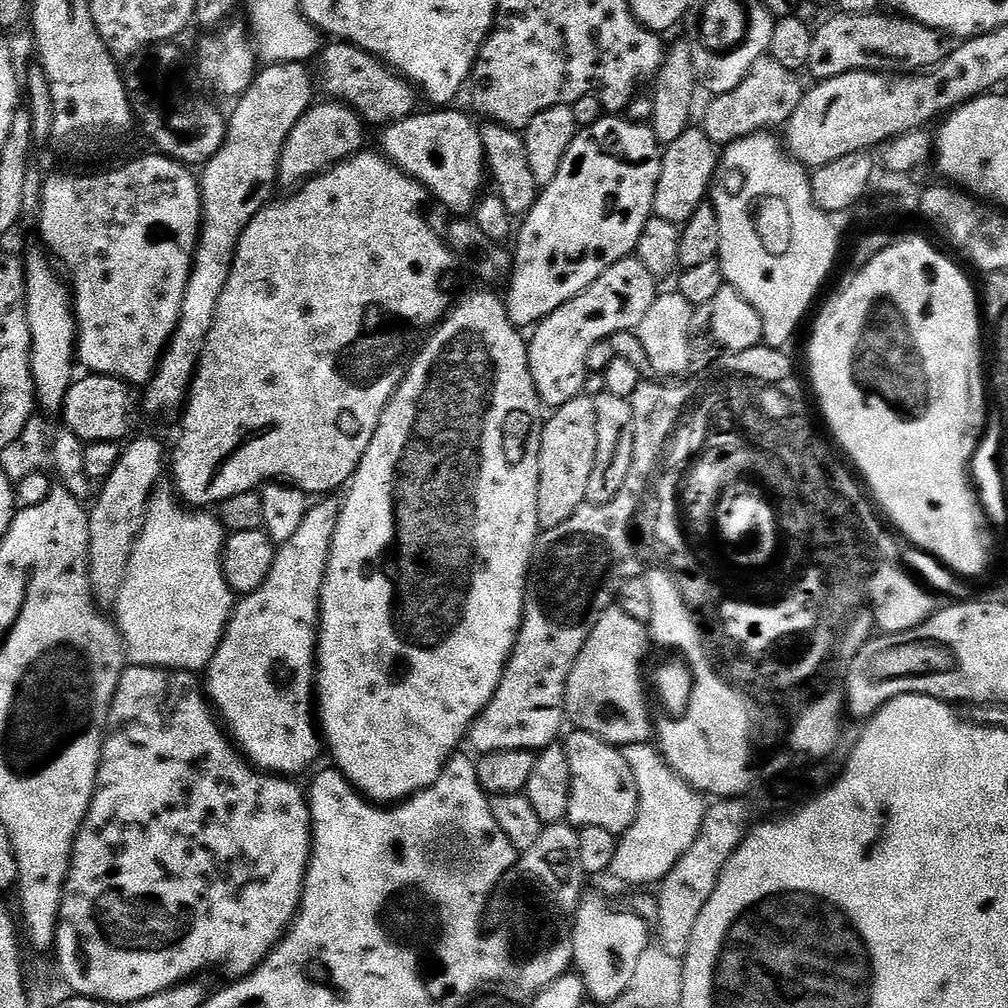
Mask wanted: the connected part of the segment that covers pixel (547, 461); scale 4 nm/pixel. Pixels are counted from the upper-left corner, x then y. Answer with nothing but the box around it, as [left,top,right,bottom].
[538,394,598,529]

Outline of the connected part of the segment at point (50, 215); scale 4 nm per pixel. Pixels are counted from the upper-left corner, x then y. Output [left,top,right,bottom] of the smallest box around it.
[38,154,202,386]

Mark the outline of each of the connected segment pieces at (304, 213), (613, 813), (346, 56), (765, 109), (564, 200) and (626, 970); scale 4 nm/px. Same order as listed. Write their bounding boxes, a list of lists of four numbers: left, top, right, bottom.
[[170,150,458,510],[564,730,638,834],[314,42,418,125],[702,56,806,146],[506,114,662,330],[572,895,650,1006]]

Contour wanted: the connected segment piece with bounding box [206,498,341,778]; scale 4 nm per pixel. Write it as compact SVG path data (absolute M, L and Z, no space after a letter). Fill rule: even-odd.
M324 498L321 504L313 503L309 507L306 518L302 518L302 526L298 526L294 538L290 542L279 545L276 548L276 557L272 563L270 574L266 582L257 592L249 592L243 597L244 600L235 605L232 609L232 615L228 617L228 628L224 632L220 645L216 648L214 658L210 661L206 669L208 675L208 684L206 680L206 695L219 719L226 725L226 731L234 741L237 749L242 753L245 760L254 768L259 768L261 772L275 774L285 778L299 777L299 772L304 772L316 759L322 756L322 733L318 727L317 717L314 715L314 693L316 691L316 649L318 647L318 629L320 627L320 591L324 588L324 575L328 572L328 559L332 549L332 539L334 530L338 526L340 517L339 499Z

